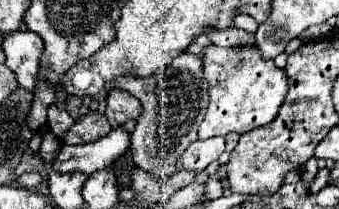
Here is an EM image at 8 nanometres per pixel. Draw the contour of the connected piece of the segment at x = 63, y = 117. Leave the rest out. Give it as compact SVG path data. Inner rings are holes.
M51 105L49 107L49 125L51 125L51 131L57 135L57 139L63 139L65 133L73 127L75 119L67 113L67 111L61 111L57 109L57 105Z

